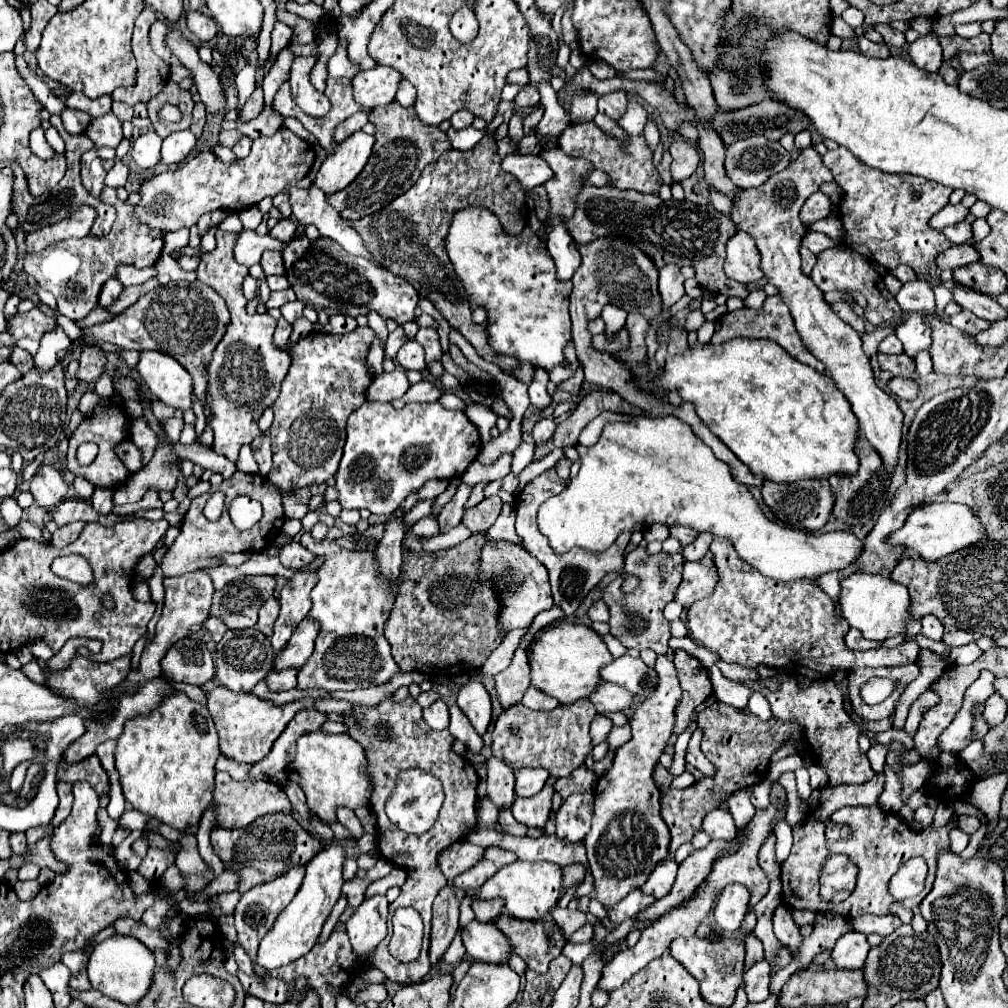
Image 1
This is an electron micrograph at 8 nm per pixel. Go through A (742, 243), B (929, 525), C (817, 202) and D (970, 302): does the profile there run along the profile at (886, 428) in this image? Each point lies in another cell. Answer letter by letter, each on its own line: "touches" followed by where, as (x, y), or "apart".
A: touches (756, 248)
B: apart
C: touches (801, 208)
D: apart

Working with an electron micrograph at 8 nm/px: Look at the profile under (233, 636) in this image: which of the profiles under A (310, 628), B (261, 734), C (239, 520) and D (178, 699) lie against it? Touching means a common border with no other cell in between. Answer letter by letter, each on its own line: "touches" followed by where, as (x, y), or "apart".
A: touches (273, 661)
B: touches (232, 690)
C: apart
D: apart

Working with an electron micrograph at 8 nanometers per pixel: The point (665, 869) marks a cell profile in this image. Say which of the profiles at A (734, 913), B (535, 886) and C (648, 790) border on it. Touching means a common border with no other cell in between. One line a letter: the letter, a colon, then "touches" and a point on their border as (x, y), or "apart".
A: apart
B: apart
C: touches (652, 870)

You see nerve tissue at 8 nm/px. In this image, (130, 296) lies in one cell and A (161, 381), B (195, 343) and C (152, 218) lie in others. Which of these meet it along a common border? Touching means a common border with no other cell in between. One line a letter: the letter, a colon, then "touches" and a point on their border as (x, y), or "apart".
A: apart
B: touches (138, 298)
C: apart

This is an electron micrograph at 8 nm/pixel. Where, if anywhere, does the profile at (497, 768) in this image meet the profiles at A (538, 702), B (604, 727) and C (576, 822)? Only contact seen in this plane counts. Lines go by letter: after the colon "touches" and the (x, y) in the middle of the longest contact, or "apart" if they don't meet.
A: apart
B: apart
C: apart

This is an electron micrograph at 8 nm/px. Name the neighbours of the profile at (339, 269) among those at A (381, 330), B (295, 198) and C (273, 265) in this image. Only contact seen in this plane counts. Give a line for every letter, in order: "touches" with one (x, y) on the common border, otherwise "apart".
A: touches (376, 312)
B: touches (344, 248)
C: touches (283, 262)

